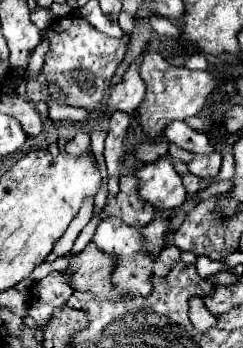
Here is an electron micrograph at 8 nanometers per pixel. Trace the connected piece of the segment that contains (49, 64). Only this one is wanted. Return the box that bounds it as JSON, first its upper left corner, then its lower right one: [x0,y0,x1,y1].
[26,16,128,112]

